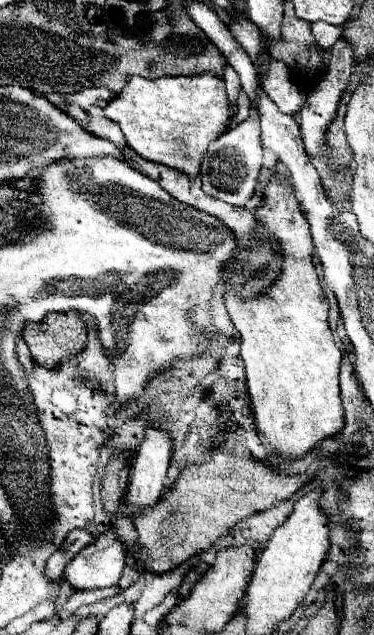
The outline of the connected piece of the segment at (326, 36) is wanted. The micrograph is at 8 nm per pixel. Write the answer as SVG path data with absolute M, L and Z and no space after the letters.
M315 22L315 24L313 24L313 36L315 36L315 40L317 40L323 48L329 50L329 48L335 44L335 40L341 38L343 28L345 28L345 24L341 24L341 26L331 26L331 24L323 24L323 22Z

